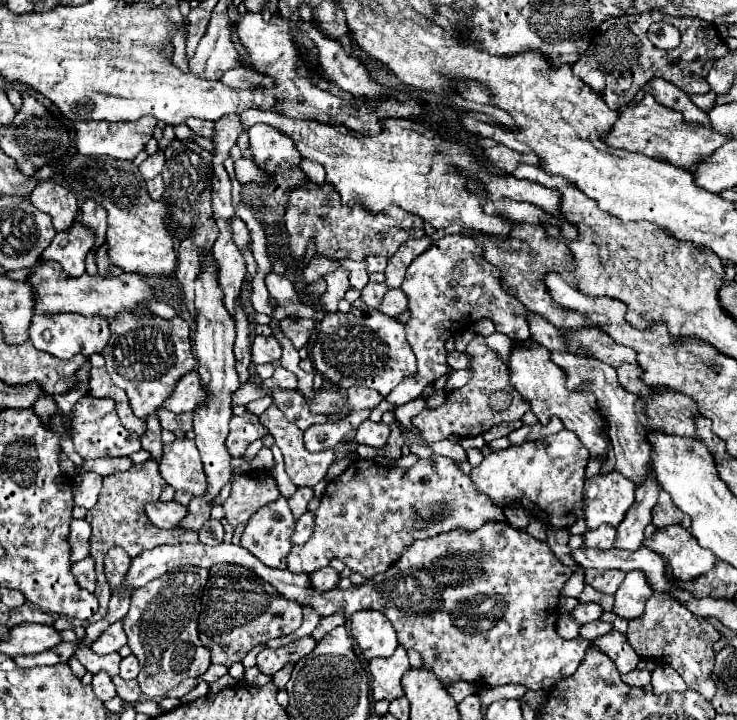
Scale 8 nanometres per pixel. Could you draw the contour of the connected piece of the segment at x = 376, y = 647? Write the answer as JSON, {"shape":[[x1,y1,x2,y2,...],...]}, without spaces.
{"shape":[[356,611,350,617,350,633,366,659,390,657,398,647,396,629,382,617,382,611]]}

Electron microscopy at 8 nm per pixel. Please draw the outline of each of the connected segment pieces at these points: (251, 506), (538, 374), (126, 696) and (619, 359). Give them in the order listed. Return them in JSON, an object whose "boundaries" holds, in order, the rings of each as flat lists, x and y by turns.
{"boundaries":[[[234,473,232,493,224,501,224,517,232,527,246,525,248,519,264,505,280,497,278,485,270,473]],[[514,343,510,357,508,357,508,371,510,371,510,383,512,387,522,393,530,401,530,409,538,417,542,425,548,423,552,415,560,417,564,427,574,431,578,439,586,445,592,457,596,455,606,455,608,453,608,441,606,441,606,423,598,413,598,403,594,401,594,393,584,389,584,391,570,391,566,387,566,371,560,369,552,359,550,351,544,345,532,343,532,345,522,345]],[[114,677,112,681,114,681,114,685,116,685,116,693,118,693,120,699,124,699,126,703,136,703,136,701,140,701,142,691,140,691,136,679,134,679,134,681,124,681,122,677]],[[580,329,576,333,564,331,570,349,574,349,574,353,582,347,584,353,612,365,612,367,620,367,622,363,638,363,636,361,636,351,632,351,630,347,618,345,616,341,610,341,608,335,600,333,598,329]]]}

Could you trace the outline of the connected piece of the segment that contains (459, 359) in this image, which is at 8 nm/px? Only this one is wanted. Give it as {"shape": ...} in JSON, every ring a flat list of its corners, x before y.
{"shape":[[452,351,452,353,448,353,448,365,452,367,452,369,466,369,470,363,470,355,466,355,464,351,460,353,460,351]]}

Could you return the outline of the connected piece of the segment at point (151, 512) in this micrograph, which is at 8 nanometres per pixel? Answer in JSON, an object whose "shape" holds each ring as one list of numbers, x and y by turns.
{"shape":[[158,501,154,505,148,505,146,513,154,525,162,529,174,529,188,515,188,507,176,501,168,501,168,503]]}

